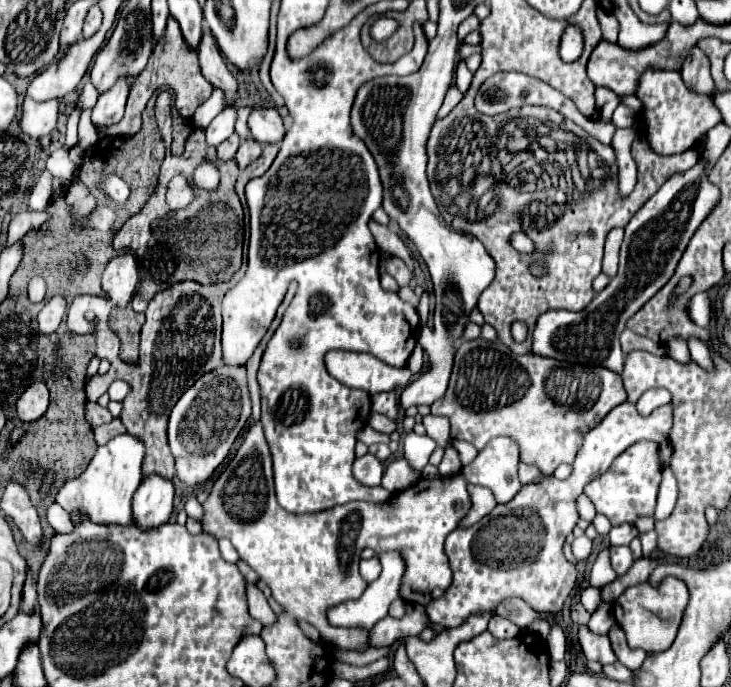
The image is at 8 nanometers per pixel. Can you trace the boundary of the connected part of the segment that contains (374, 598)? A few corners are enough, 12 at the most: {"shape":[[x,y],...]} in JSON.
{"shape":[[380,556],[380,578],[328,610],[336,626],[368,630],[398,598],[404,562]]}

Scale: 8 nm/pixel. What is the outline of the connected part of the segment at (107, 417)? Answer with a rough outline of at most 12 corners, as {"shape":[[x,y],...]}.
{"shape":[[98,402],[86,404],[86,420],[92,426],[112,422],[108,408]]}

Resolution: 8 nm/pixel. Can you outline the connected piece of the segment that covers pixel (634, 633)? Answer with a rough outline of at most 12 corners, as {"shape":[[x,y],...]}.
{"shape":[[678,578],[628,588],[612,606],[628,646],[666,650],[688,588]]}

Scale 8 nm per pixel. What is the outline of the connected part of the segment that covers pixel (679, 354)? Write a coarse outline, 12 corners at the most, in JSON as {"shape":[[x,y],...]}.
{"shape":[[681,337],[672,338],[666,347],[674,360],[691,361],[688,345]]}

